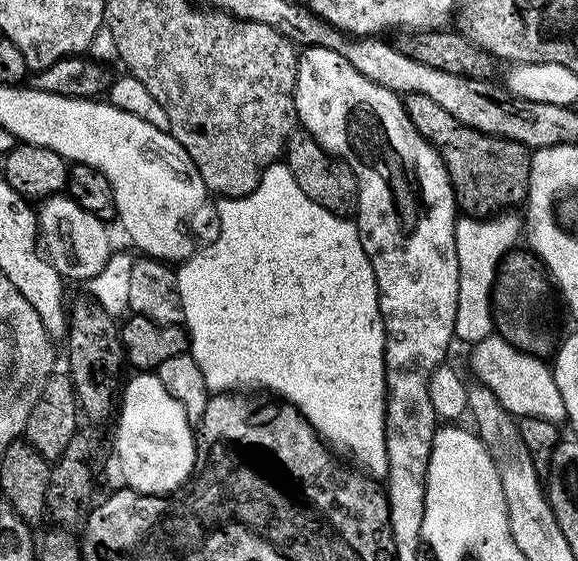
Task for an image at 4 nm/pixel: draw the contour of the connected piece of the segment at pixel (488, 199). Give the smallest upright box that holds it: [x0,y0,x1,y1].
[406,95,531,217]

